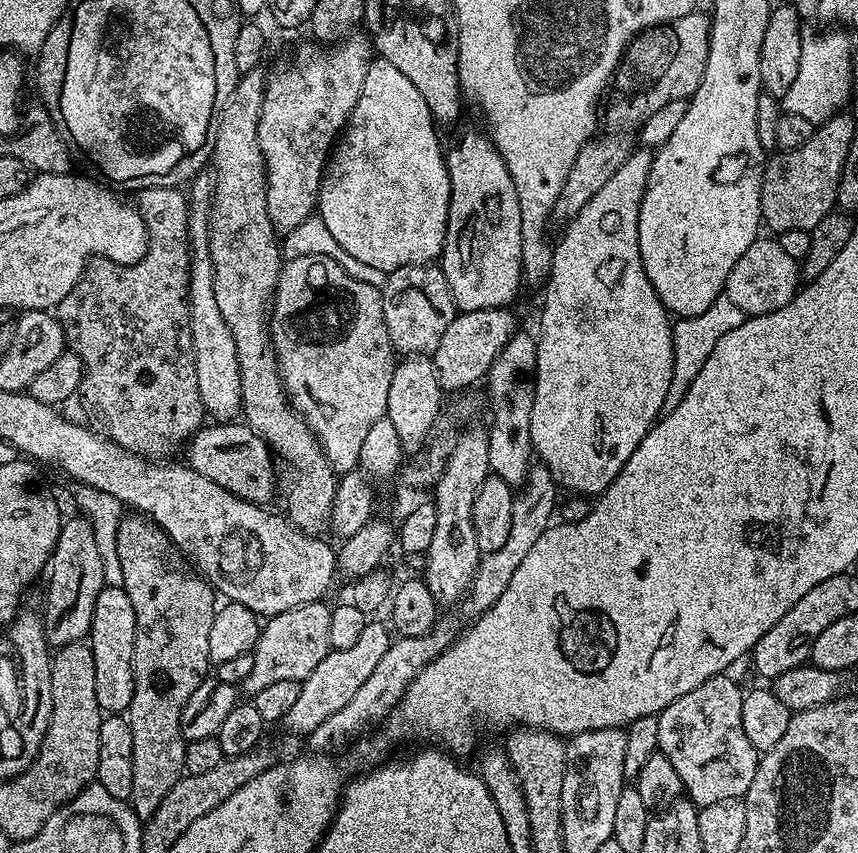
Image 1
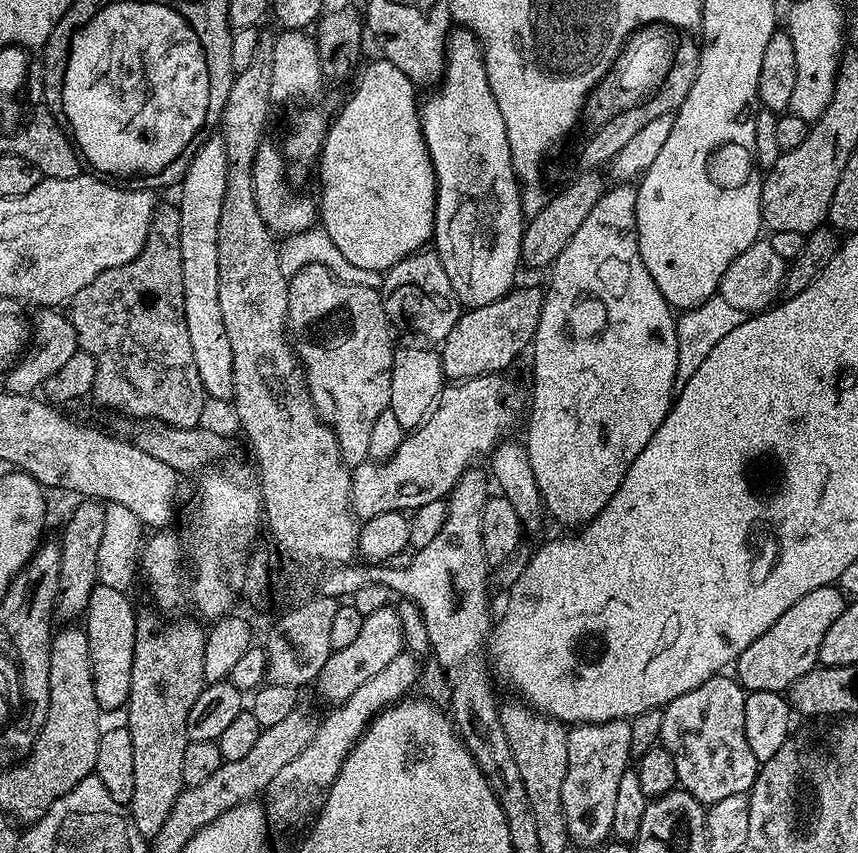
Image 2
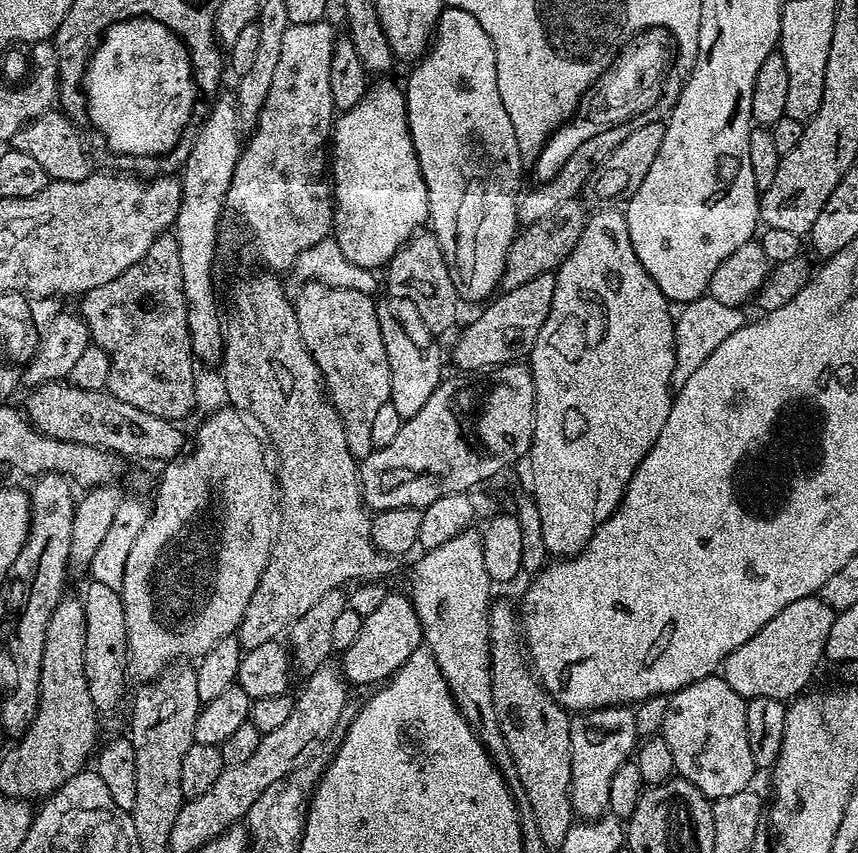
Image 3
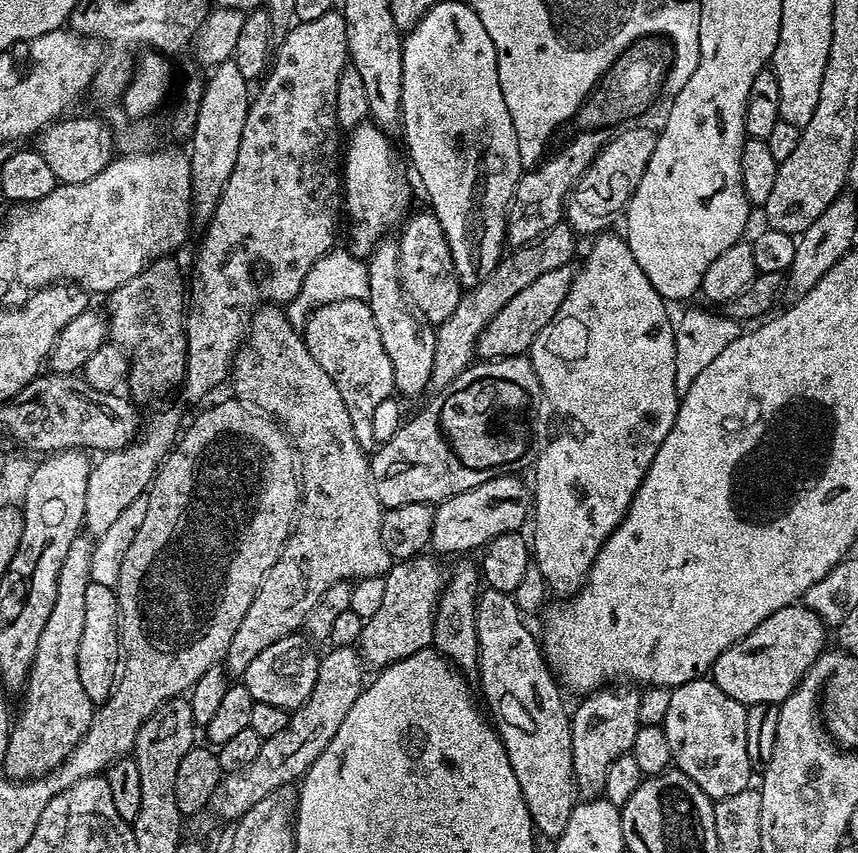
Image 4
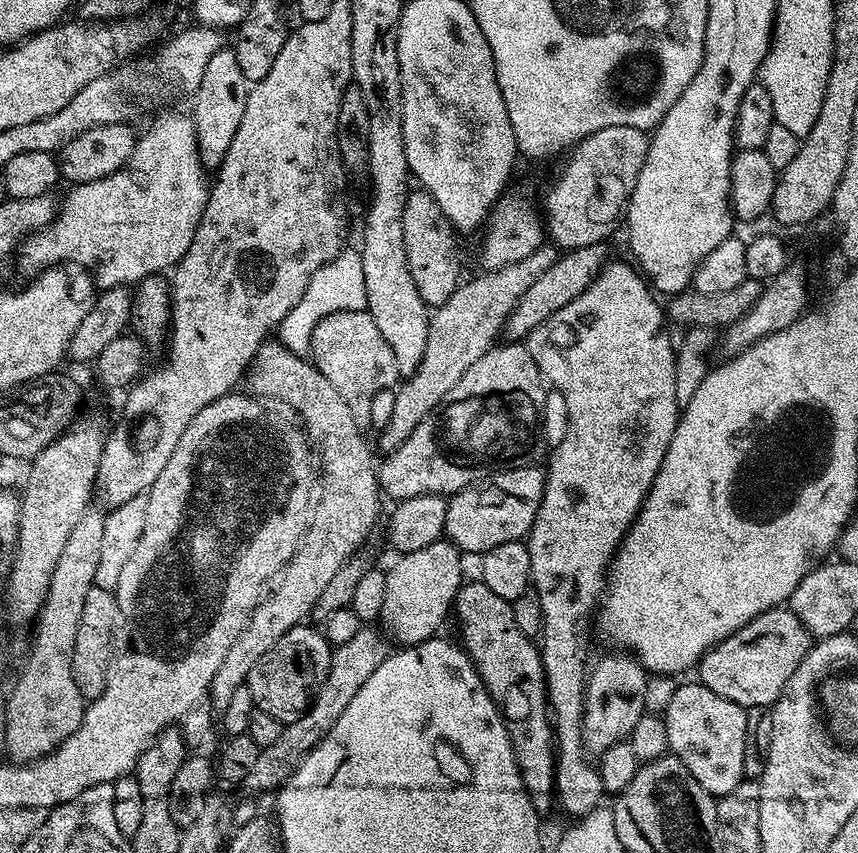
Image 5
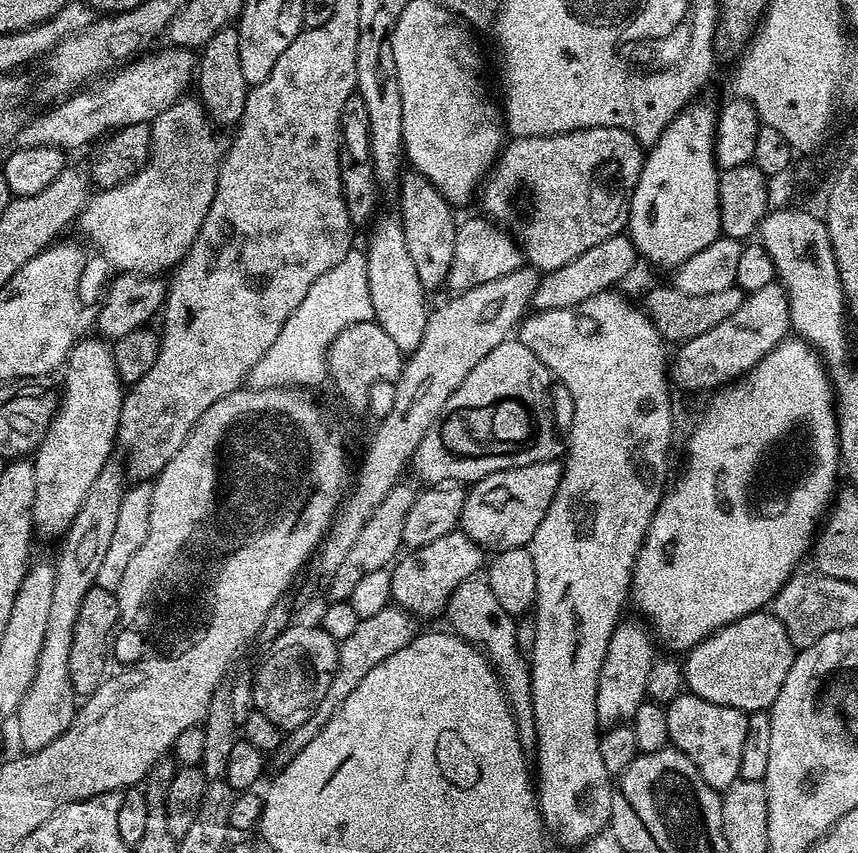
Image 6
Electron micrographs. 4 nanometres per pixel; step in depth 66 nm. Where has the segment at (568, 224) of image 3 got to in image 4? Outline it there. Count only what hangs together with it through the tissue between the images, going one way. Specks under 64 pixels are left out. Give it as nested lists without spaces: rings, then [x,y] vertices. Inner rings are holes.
[[[567,223],[555,224],[546,234],[542,234],[534,242],[524,244],[520,248],[512,248],[496,265],[496,269],[487,276],[483,282],[467,289],[461,295],[458,306],[450,318],[446,318],[435,329],[436,345],[434,346],[434,370],[432,371],[432,384],[437,389],[446,387],[458,374],[462,374],[469,364],[473,363],[476,356],[476,343],[482,330],[534,278],[547,274],[549,270],[558,270],[558,266],[572,264],[572,255],[576,252],[577,233],[568,227]]]

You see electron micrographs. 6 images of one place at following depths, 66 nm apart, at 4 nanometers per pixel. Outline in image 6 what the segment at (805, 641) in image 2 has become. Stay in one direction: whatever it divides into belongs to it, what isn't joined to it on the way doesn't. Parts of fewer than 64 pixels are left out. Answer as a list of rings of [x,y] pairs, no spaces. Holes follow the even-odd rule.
[[[768,610],[751,612],[733,624],[719,628],[688,649],[682,660],[684,682],[687,691],[698,698],[706,698],[706,702],[718,702],[718,706],[730,706],[746,713],[763,712],[771,709],[774,698],[778,698],[778,690],[782,690],[782,682],[786,682],[786,674],[790,674],[792,659],[796,654],[797,649],[792,647],[790,634],[777,616]]]

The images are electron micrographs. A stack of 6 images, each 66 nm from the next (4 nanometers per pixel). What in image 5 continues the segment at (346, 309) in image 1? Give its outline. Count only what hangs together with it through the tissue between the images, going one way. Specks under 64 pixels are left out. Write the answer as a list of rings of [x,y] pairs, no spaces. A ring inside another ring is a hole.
[[[346,310],[322,318],[314,328],[310,356],[316,369],[326,374],[334,390],[342,394],[346,406],[350,406],[350,414],[354,414],[354,422],[358,422],[361,430],[371,429],[370,405],[374,398],[382,390],[395,389],[401,379],[398,362],[394,362],[394,350],[390,350],[386,338],[382,338],[374,318],[370,318],[367,310]]]

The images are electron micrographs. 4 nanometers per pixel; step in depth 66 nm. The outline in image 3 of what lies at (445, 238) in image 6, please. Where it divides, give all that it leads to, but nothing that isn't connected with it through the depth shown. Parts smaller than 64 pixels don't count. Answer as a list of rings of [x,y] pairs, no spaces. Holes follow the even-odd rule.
[[[421,230],[410,237],[386,265],[388,288],[404,300],[412,300],[420,320],[432,332],[444,332],[456,320],[458,297],[444,261],[438,238],[428,230]]]

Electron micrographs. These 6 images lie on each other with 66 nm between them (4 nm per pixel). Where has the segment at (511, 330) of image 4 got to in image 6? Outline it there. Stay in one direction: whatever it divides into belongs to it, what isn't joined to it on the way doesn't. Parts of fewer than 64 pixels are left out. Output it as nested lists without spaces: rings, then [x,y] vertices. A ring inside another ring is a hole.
[[[617,234],[606,238],[598,242],[598,246],[590,246],[590,250],[582,250],[574,262],[566,262],[566,266],[558,266],[558,270],[543,273],[532,296],[531,307],[536,312],[549,312],[578,306],[586,302],[586,298],[594,298],[594,294],[615,289],[619,280],[626,279],[635,270],[636,260],[638,253],[631,236]]]

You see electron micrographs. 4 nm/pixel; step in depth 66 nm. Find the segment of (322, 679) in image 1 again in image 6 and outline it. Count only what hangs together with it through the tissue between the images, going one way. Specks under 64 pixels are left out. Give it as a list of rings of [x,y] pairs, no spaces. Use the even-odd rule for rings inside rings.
[[[462,531],[442,534],[427,546],[405,551],[395,561],[392,573],[392,599],[395,607],[405,608],[414,618],[436,616],[445,611],[450,594],[463,580],[471,580],[485,567],[486,552]]]

